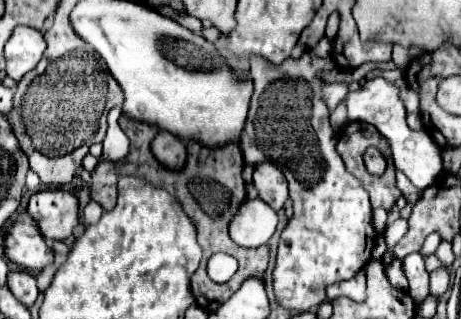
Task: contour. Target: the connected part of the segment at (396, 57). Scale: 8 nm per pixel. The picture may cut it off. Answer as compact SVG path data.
M399 44L393 45L392 60L394 61L398 69L405 68L410 61L408 49Z

